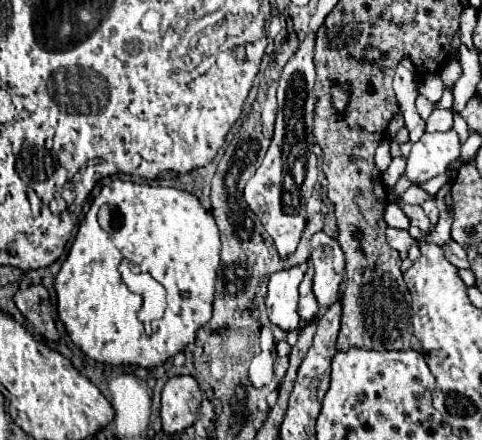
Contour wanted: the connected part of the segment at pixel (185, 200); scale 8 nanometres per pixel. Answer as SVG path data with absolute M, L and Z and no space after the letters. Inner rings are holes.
M113 180L107 186L103 186L101 192L93 198L87 218L85 222L81 222L75 242L67 254L67 260L63 262L59 274L55 276L59 320L63 322L73 344L81 348L81 352L95 362L111 364L111 366L131 364L143 368L161 366L167 358L183 352L187 344L195 342L197 330L205 322L209 322L213 290L215 290L215 274L217 274L217 266L221 264L221 247L219 230L211 212L203 210L193 194L177 188ZM105 204L111 204L117 216L117 220L113 220L111 224L111 230L101 228L97 218L99 208ZM119 262L121 266L127 266L133 272L149 272L167 290L165 316L153 322L151 336L145 334L143 324L137 320L137 312L143 304L143 298L129 292L129 288L121 282L121 274L117 270Z

